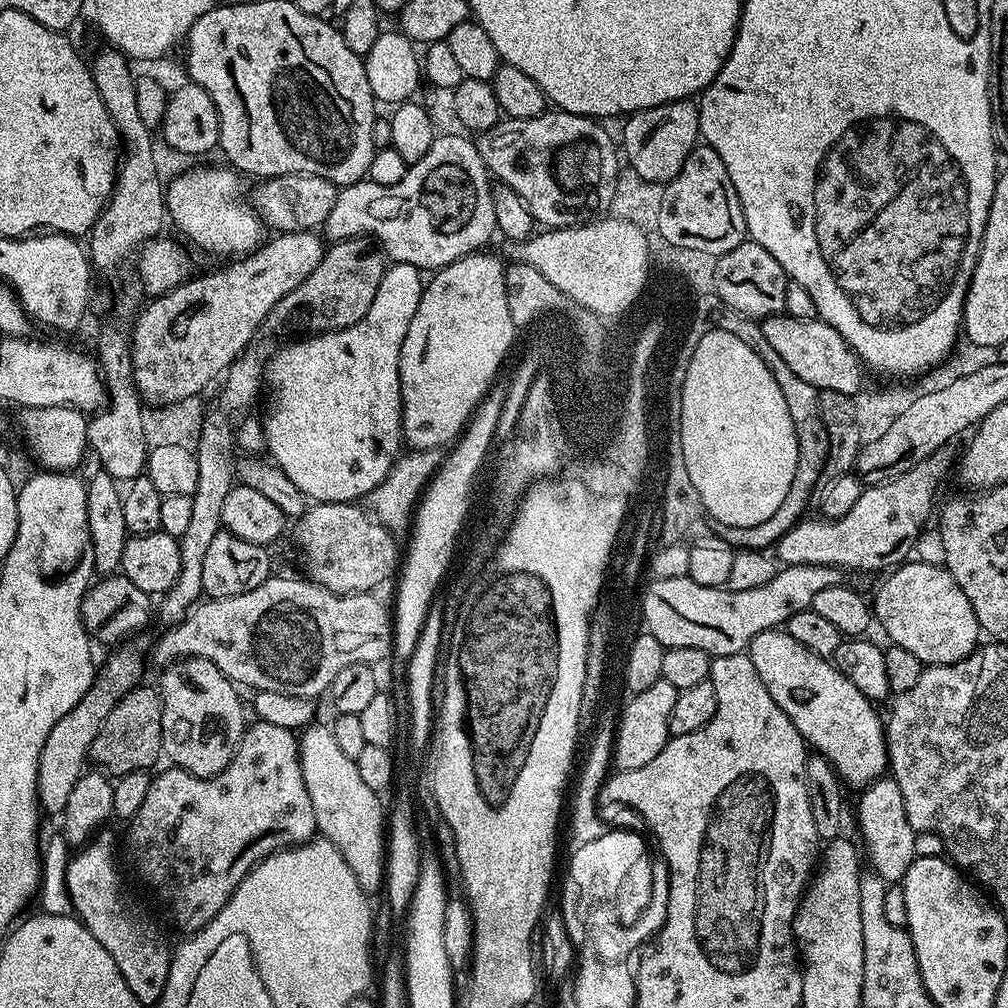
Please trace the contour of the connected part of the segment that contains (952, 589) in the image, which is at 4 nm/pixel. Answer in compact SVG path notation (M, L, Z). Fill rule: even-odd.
M908 563L893 567L887 573L889 576L877 586L876 597L871 597L870 600L875 623L884 627L884 632L893 645L914 654L924 666L953 664L975 652L982 640L982 629L974 614L974 606L970 606L970 598L962 594L962 586L958 586L947 568L941 565Z

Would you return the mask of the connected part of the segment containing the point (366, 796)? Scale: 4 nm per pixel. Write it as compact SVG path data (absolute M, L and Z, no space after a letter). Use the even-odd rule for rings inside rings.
M313 723L299 733L300 769L306 782L306 790L310 794L310 802L314 806L314 818L319 835L328 840L346 858L354 878L358 878L358 886L369 894L380 892L386 879L386 808L380 805L381 797L358 775L358 766L355 760L346 758L334 742L334 734L327 723Z

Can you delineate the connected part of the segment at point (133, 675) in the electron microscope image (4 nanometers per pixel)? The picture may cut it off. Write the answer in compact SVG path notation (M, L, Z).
M134 640L125 641L122 645L115 647L108 660L101 663L97 678L93 680L90 690L81 698L74 706L70 713L63 715L62 718L54 724L53 730L47 735L46 743L42 748L42 754L38 758L38 782L36 783L36 798L45 813L56 812L56 814L63 813L66 802L70 799L70 790L74 790L74 786L78 782L78 778L84 775L86 765L89 763L92 744L94 738L97 737L98 732L102 728L103 722L106 720L110 710L117 704L128 692L139 685L139 680L142 676L144 668L144 656L140 652Z

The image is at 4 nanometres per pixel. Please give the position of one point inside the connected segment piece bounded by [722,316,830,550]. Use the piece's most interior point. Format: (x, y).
(803, 400)

